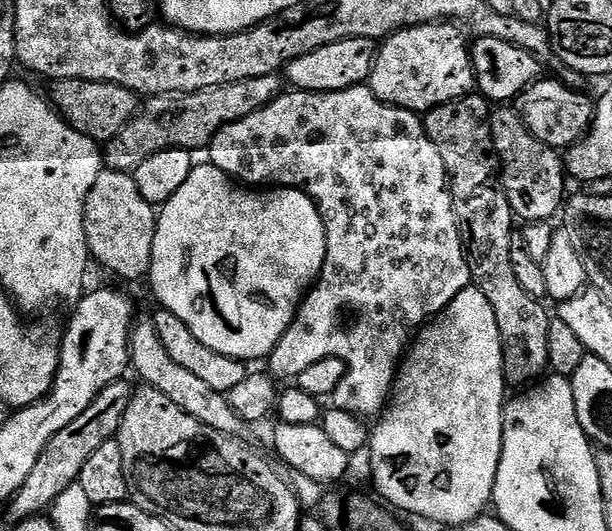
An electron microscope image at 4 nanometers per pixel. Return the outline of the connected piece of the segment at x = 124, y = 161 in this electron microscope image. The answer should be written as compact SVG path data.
M280 74L247 77L247 81L231 81L211 89L199 89L182 95L155 95L138 110L137 115L110 143L104 144L103 163L110 171L133 172L147 157L155 157L163 149L183 149L194 153L208 148L209 142L229 123L243 121L259 109L271 105L283 93Z

